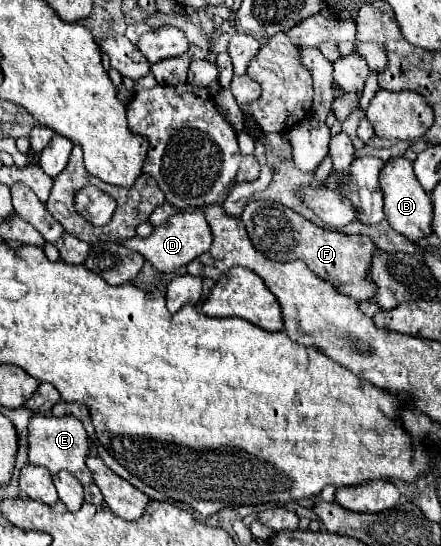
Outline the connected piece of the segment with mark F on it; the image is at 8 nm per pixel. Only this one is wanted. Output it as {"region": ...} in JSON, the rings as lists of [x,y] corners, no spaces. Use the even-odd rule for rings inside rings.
{"region":[[[249,201],[241,221],[245,223],[247,235],[253,247],[271,261],[305,261],[305,265],[321,279],[333,283],[339,291],[353,297],[355,301],[371,301],[377,293],[375,283],[369,279],[371,259],[377,251],[375,243],[363,235],[343,235],[337,231],[321,229],[307,221],[293,209],[273,201]]]}

